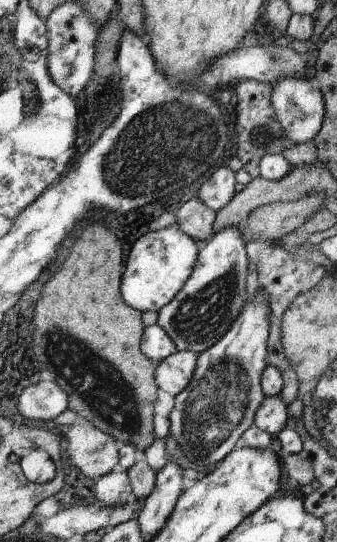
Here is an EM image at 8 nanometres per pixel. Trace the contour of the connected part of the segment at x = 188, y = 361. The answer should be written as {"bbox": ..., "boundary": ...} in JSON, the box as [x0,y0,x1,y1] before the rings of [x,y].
{"bbox":[156,350,196,396],"boundary":[[[177,350],[157,366],[156,382],[164,392],[176,396],[188,386],[196,365],[195,352]]]}

